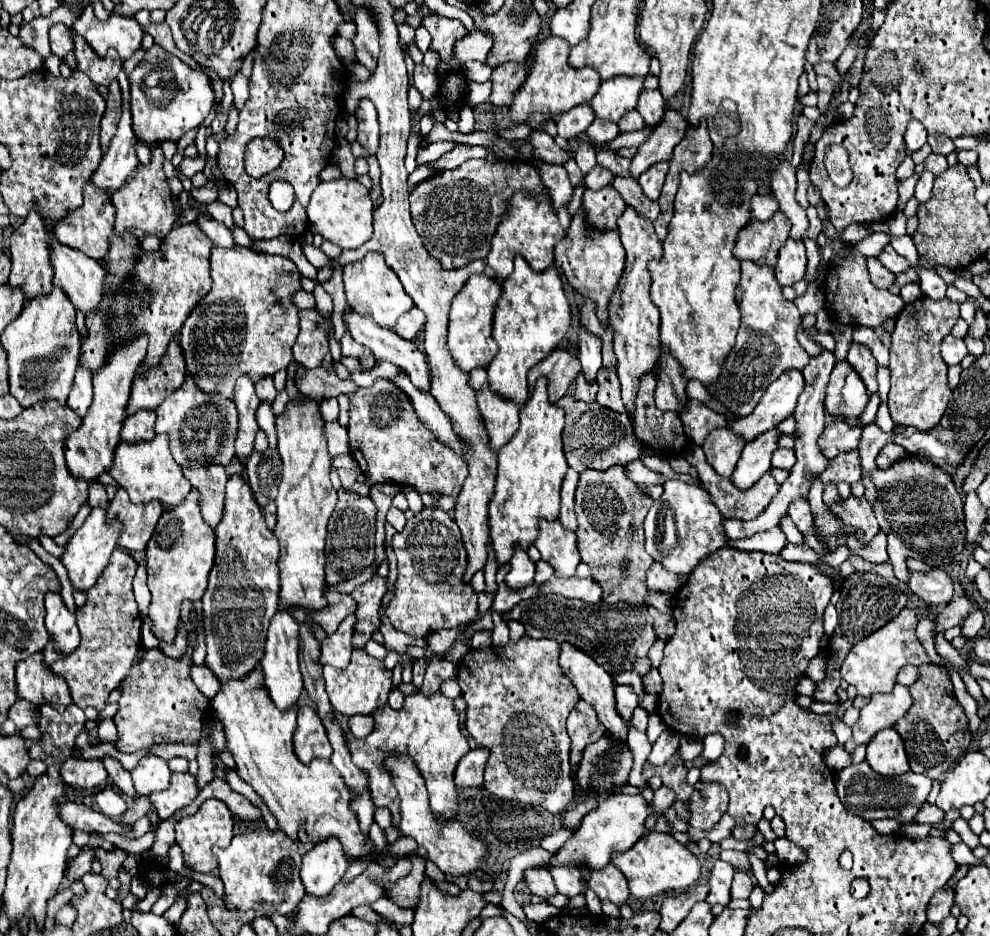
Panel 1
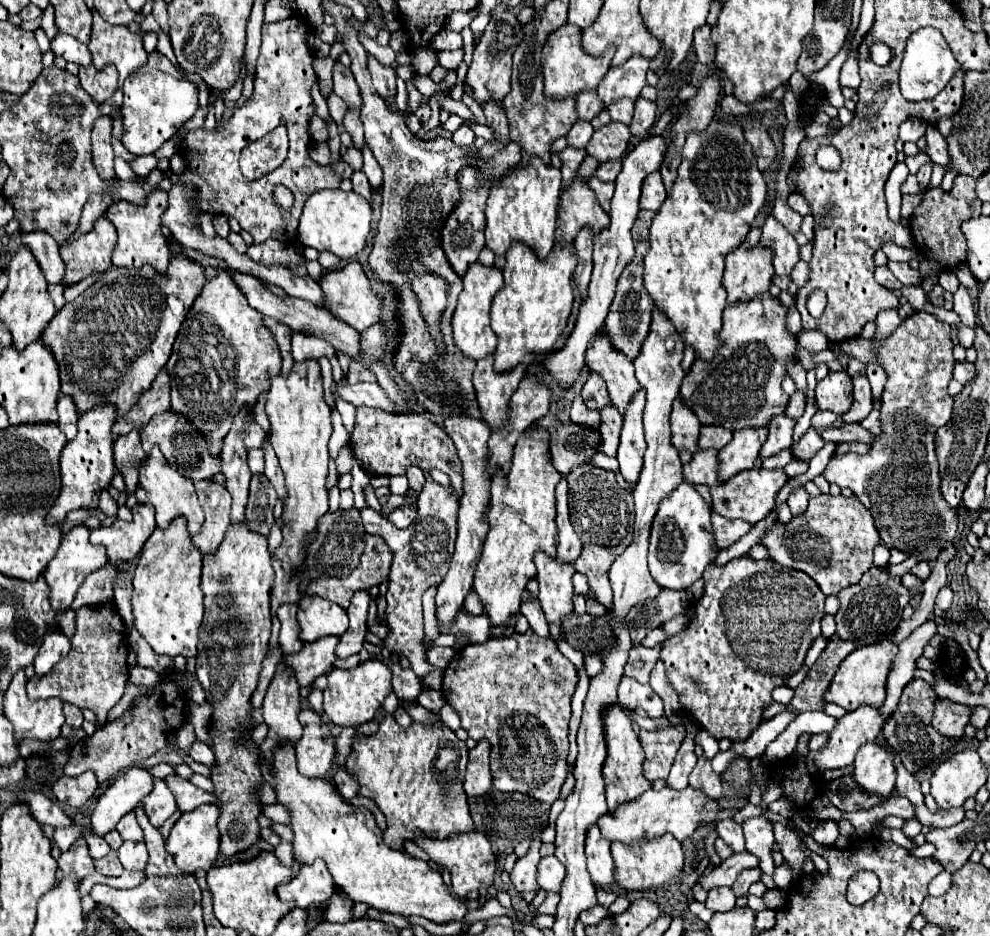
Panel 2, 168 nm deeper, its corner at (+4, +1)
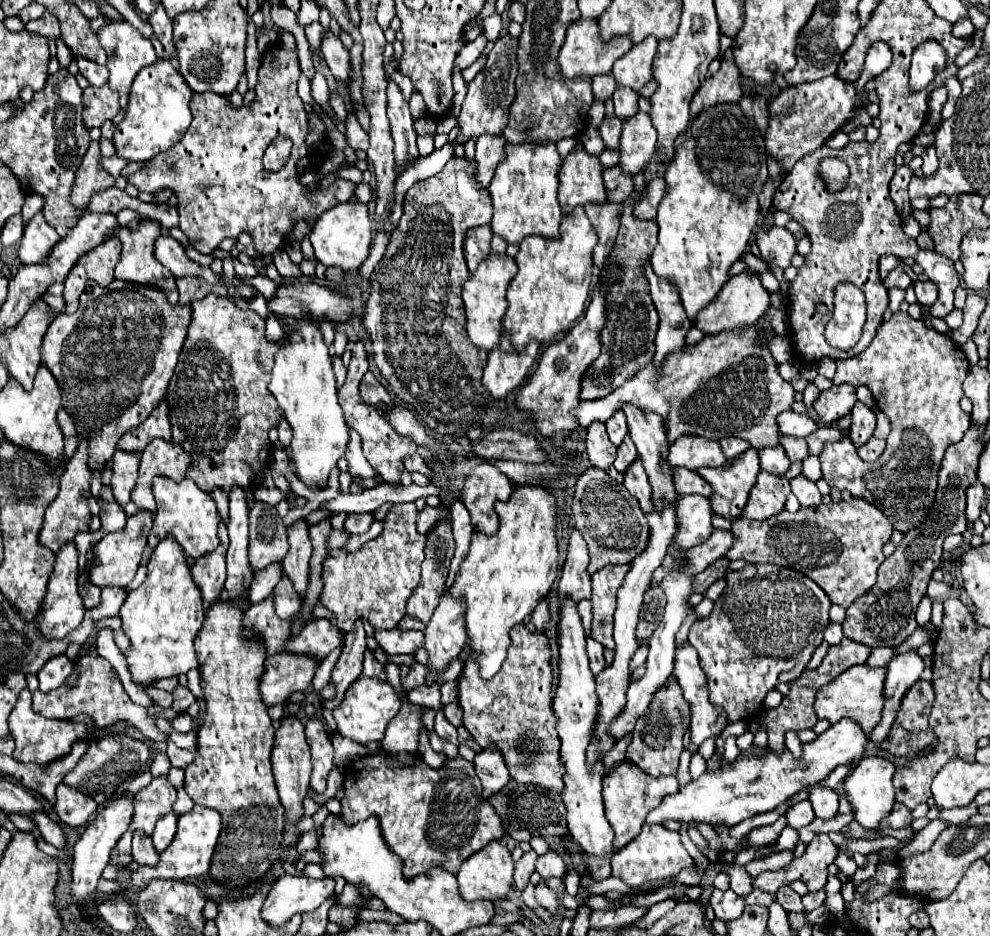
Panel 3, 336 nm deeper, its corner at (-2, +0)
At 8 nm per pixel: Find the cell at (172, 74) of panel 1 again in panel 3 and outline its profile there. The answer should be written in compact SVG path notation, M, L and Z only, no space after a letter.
M157 61L155 65L141 69L139 77L135 77L135 85L129 93L129 105L123 121L117 125L113 135L113 145L119 157L127 161L149 161L157 153L167 151L171 145L181 141L187 125L191 123L191 101L193 91L183 81L181 73L171 67L169 61Z

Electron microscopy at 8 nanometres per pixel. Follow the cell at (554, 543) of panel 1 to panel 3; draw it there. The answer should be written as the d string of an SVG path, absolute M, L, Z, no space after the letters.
M565 601L559 613L559 679L553 711L557 717L557 733L561 739L561 765L563 765L563 793L561 799L567 809L567 823L571 837L583 847L585 853L605 857L613 853L613 829L603 813L603 761L599 765L587 765L587 747L595 739L595 713L599 711L595 677L589 671L585 653L585 633L575 603Z

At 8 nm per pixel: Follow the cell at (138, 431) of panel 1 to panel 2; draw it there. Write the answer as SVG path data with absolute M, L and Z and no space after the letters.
M131 430L129 434L117 436L115 440L115 466L123 474L127 490L133 492L137 486L137 466L141 462L141 456L145 456L145 450L141 448L141 436L139 430Z

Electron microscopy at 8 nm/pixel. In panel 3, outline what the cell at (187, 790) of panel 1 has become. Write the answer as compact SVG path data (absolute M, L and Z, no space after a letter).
M165 777L153 779L147 787L143 787L135 795L135 805L133 805L135 811L129 831L143 831L151 835L155 823L173 809L175 799L177 799L177 791L175 787L169 785Z

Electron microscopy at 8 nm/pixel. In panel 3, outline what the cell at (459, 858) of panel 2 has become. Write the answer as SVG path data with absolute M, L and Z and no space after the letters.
M491 841L461 865L457 879L459 893L465 901L505 899L513 885L513 859L509 849Z

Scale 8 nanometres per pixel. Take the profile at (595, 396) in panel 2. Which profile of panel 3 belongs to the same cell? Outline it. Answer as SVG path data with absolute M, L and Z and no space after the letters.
M619 411L615 413L609 421L607 421L607 433L609 433L609 439L613 441L613 445L621 445L621 441L625 439L625 435L629 433L629 427L627 427L627 421L625 421L625 413Z

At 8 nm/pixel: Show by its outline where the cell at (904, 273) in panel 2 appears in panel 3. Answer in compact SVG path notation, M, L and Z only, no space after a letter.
M917 281L917 283L913 283L913 287L915 287L917 301L921 305L931 307L937 301L937 285L933 281Z

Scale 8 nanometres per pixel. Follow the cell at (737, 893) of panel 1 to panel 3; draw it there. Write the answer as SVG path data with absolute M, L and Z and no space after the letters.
M819 833L809 845L807 851L791 861L787 867L779 871L765 871L757 879L753 879L753 887L767 891L767 893L777 893L783 885L789 885L793 881L803 881L809 891L817 891L825 887L827 875L829 875L829 865L835 861L839 855L839 847L833 845L829 835Z

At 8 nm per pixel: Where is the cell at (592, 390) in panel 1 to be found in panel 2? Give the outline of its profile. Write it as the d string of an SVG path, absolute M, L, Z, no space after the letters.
M575 396L573 404L571 404L571 422L591 426L591 428L599 428L601 418L599 418L599 412L585 408L585 402L581 400L581 396Z

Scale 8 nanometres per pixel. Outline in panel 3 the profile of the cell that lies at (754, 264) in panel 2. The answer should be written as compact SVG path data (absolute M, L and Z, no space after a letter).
M743 271L741 275L729 279L723 285L723 289L715 297L715 301L711 301L711 305L707 305L705 309L701 309L697 313L695 327L701 329L705 335L715 335L721 331L737 331L741 327L755 325L763 317L767 307L769 307L769 293L763 289L757 273Z

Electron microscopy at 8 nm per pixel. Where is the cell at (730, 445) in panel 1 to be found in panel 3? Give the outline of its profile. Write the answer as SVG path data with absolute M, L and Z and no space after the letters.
M675 467L673 469L673 483L675 483L675 491L679 497L683 495L703 495L703 497L711 497L713 489L711 485L707 485L707 481L703 481L703 477L699 477L695 471L685 469L685 467Z

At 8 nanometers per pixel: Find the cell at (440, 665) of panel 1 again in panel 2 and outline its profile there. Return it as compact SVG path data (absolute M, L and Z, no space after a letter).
M423 690L423 692L419 694L417 702L419 702L423 708L427 708L427 710L439 712L445 700L443 700L443 694L441 694L441 692L437 692L437 690Z

